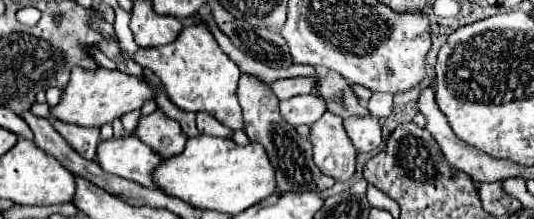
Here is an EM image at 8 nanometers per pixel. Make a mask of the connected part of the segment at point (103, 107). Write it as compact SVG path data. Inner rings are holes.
M73 68L71 80L61 96L61 102L55 108L51 108L51 114L69 124L103 126L113 122L115 118L121 118L123 114L141 110L141 106L153 98L155 98L155 88L151 88L149 82L139 76L131 76L121 70L107 70L107 68L97 68L97 70Z

